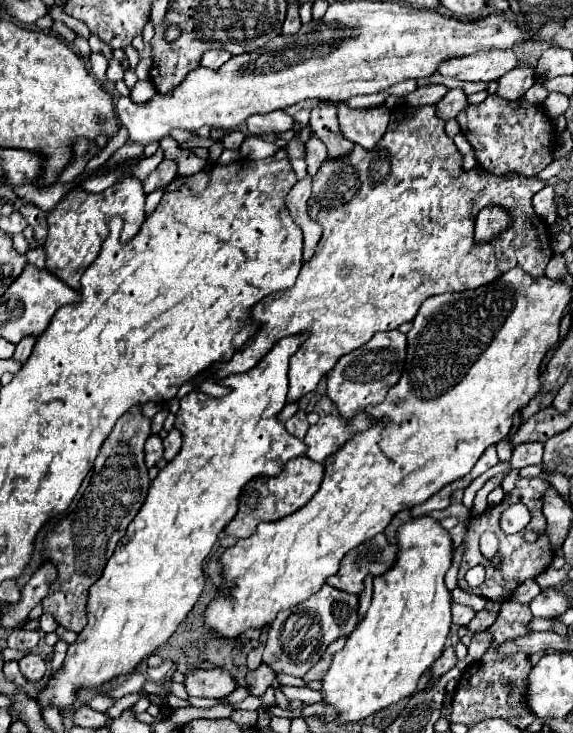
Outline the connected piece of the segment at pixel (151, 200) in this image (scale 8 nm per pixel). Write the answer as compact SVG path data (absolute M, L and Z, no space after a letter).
M165 185L165 187L161 187L161 189L157 189L157 191L154 191L147 195L146 201L145 201L146 217L154 211L155 207L157 207L157 205L159 204L162 196L164 194L166 187L167 187L167 185Z

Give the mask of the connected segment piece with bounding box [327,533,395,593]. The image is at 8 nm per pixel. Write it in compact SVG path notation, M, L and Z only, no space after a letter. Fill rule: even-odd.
M379 533L369 541L365 553L351 551L351 555L343 559L339 575L333 575L327 579L327 583L347 593L359 593L367 575L381 575L387 571L387 567L391 567L391 563L395 563L395 545L391 545L385 535ZM373 549L377 549L377 553Z

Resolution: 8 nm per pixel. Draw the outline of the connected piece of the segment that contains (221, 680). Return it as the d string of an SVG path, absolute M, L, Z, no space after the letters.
M191 669L185 673L185 689L189 697L227 697L235 689L235 679L225 669Z

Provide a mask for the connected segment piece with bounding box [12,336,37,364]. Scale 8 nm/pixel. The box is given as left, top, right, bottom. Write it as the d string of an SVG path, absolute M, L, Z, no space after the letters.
M27 336L22 339L15 348L15 352L12 356L14 360L21 364L25 364L31 355L33 347L37 341L37 337Z

